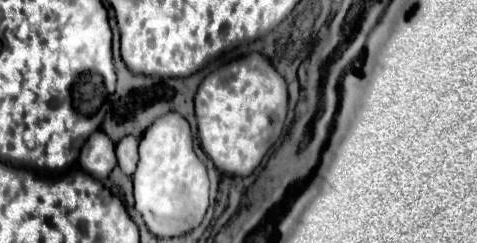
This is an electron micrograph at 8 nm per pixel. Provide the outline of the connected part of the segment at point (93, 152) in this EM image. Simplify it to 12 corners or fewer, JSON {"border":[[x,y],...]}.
{"border":[[97,130],[81,148],[79,164],[107,180],[117,164],[115,144]]}

